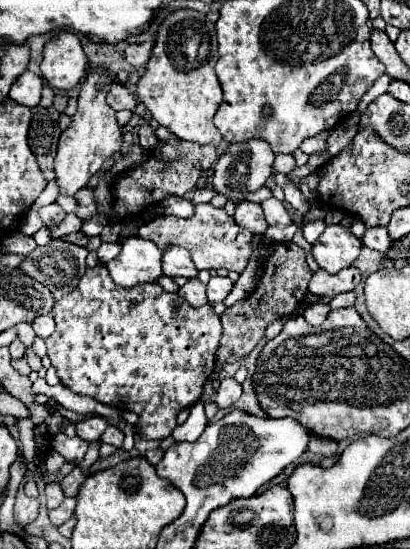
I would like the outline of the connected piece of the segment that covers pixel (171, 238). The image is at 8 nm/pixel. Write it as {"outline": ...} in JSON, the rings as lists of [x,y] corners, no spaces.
{"outline":[[[210,203],[196,205],[196,213],[188,219],[162,215],[152,219],[150,223],[144,223],[138,231],[138,237],[148,239],[164,251],[166,247],[178,245],[192,253],[192,259],[196,263],[196,269],[228,269],[228,271],[242,271],[250,259],[252,253],[252,237],[254,233],[246,231],[244,227],[236,225],[236,221],[224,211],[216,209]]]}

